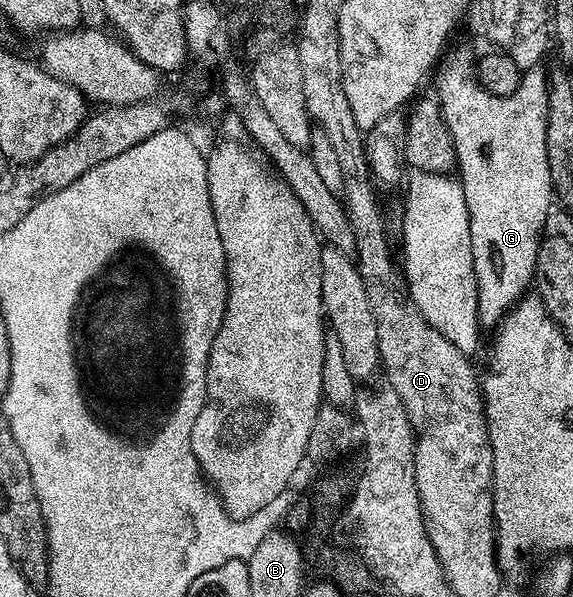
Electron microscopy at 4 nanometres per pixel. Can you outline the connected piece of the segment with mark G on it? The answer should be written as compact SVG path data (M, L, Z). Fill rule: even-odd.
M465 50L448 55L445 71L437 80L435 101L441 110L441 119L453 138L453 151L457 157L456 173L467 200L469 227L471 228L471 256L477 281L477 321L482 327L493 328L526 297L525 290L534 285L537 273L537 249L546 233L549 201L554 201L551 168L545 148L544 124L549 113L550 83L545 83L541 68L522 73L521 83L511 96L497 98L477 83L475 58Z

